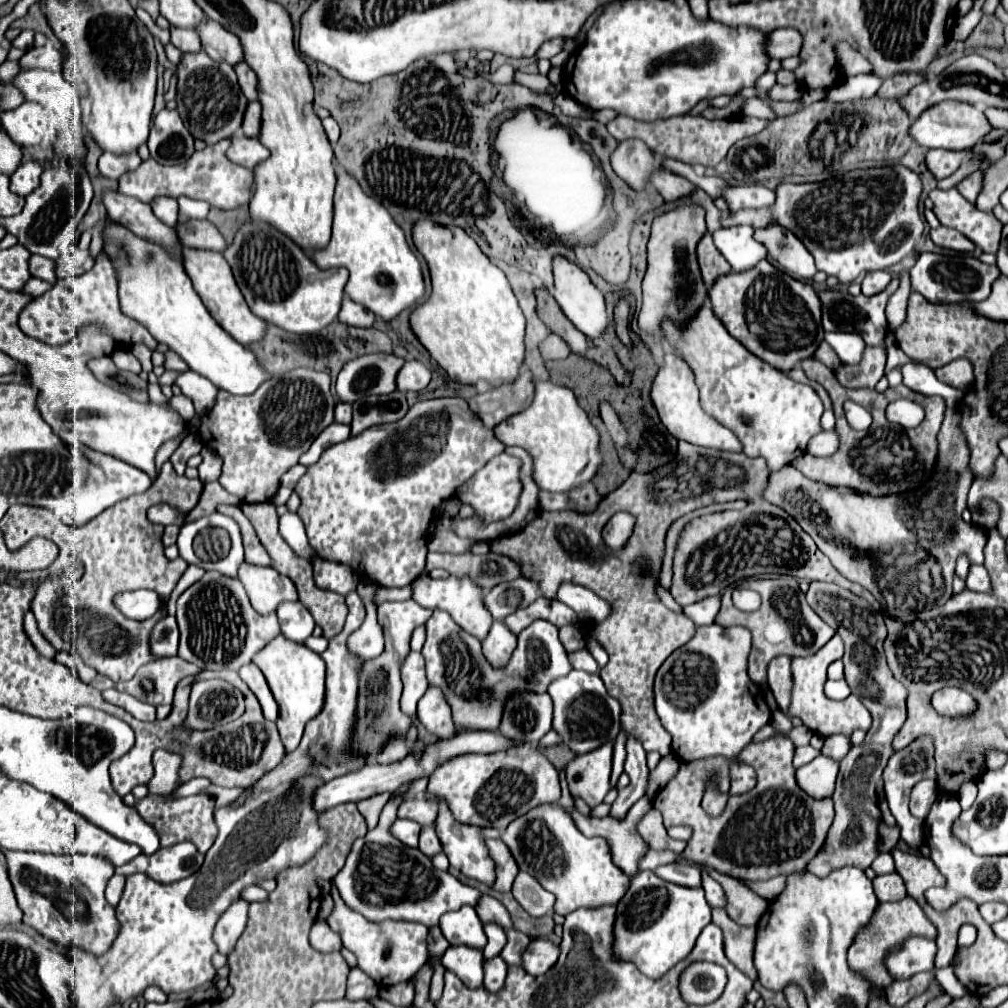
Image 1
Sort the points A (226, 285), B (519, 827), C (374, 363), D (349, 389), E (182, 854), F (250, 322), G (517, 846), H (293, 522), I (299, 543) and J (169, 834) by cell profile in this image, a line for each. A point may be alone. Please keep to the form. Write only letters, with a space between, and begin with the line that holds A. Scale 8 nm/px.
A F
B G
C D
E
H I
J

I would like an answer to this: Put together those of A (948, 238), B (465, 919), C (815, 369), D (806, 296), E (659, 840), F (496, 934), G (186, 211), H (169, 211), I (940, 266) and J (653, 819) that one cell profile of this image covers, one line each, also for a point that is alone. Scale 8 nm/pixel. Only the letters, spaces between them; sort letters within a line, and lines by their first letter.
A
B
C
D
E J
F
G
H
I

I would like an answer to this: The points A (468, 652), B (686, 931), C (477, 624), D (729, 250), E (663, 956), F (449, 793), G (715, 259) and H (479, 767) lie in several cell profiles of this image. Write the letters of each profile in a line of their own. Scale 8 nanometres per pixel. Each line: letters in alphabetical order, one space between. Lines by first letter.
A
B E
C
D
F H
G

